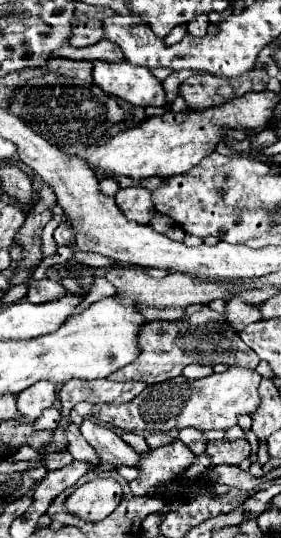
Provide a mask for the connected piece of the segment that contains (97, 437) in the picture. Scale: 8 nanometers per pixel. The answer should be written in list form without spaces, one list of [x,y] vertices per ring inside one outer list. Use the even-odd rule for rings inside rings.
[[[84,419],[84,423],[80,425],[80,431],[86,437],[86,441],[96,449],[102,461],[116,463],[116,465],[128,465],[128,467],[138,465],[140,455],[128,443],[124,443],[112,429],[98,425],[90,419]]]

